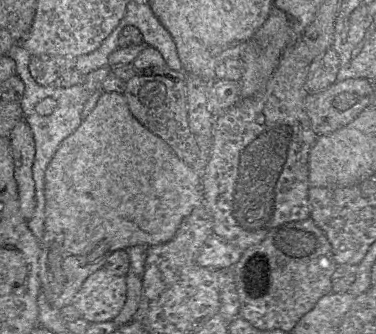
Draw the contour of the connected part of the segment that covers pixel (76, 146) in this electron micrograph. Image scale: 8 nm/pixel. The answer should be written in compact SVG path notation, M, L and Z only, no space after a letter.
M102 92L95 108L82 120L79 127L66 137L50 159L41 179L41 195L43 200L43 216L41 222L41 238L38 257L38 281L40 292L44 294L51 307L60 310L71 304L84 280L92 273L102 268L106 259L116 250L127 249L136 245L146 247L159 245L170 241L178 230L182 220L194 208L203 204L201 178L179 160L173 152L160 140L138 125L126 105L123 94Z

